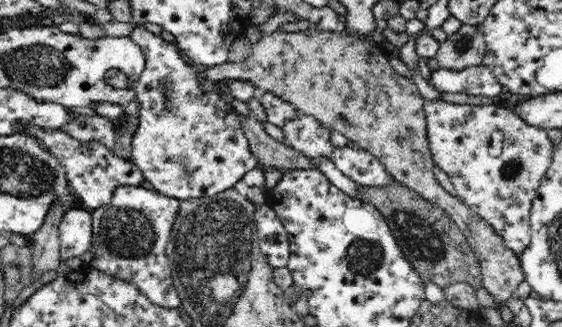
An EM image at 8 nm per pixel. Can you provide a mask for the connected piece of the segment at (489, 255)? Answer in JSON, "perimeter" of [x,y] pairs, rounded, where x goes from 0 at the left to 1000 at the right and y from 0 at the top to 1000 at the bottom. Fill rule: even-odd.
{"perimeter":[[[537,86],[532,92],[532,98],[505,98],[496,92],[480,104],[470,104],[457,131],[452,131],[448,138],[447,168],[443,168],[436,187],[425,196],[402,190],[390,202],[379,202],[367,211],[359,208],[349,223],[347,235],[352,242],[352,248],[356,248],[356,254],[365,254],[365,248],[404,254],[418,245],[447,251],[463,284],[482,281],[486,291],[498,297],[504,309],[518,315],[518,321],[525,324],[525,333],[530,336],[532,346],[553,352],[560,364],[568,367],[578,388],[584,388],[589,398],[593,394],[596,401],[603,401],[603,407],[614,413],[621,431],[630,434],[632,450],[658,462],[683,505],[689,529],[694,529],[698,538],[701,538],[701,547],[706,557],[721,563],[726,575],[735,575],[744,587],[746,596],[753,596],[760,612],[765,612],[767,621],[778,621],[781,633],[788,636],[802,661],[802,670],[808,673],[808,679],[817,691],[817,700],[824,709],[824,719],[829,722],[829,734],[836,743],[836,752],[842,758],[842,768],[854,798],[858,878],[863,881],[870,899],[874,899],[881,930],[897,930],[899,920],[906,917],[918,899],[923,869],[934,859],[929,823],[929,798],[923,795],[923,780],[899,749],[893,722],[888,719],[877,694],[874,694],[858,664],[852,664],[852,657],[849,657],[849,651],[845,651],[822,609],[817,609],[813,599],[806,599],[799,593],[799,587],[792,584],[774,538],[770,538],[772,492],[767,465],[762,456],[760,385],[756,382],[754,370],[753,321],[756,303],[747,287],[742,257],[730,235],[706,226],[706,220],[703,220],[699,205],[696,205],[692,196],[692,180],[685,174],[685,168],[678,168],[678,150],[671,144],[671,135],[658,125],[649,131],[641,131],[639,125],[641,119],[635,113],[603,101],[603,95],[575,98],[568,92],[557,92],[553,86]]]}

